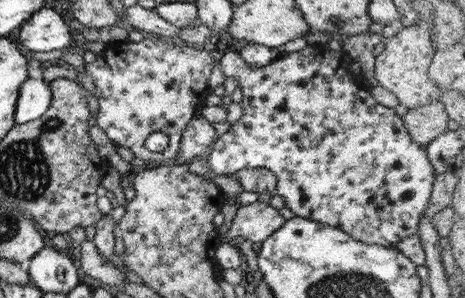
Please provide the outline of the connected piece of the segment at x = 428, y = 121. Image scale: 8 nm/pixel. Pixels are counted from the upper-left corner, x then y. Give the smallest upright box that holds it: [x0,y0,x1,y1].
[400,101,448,148]

